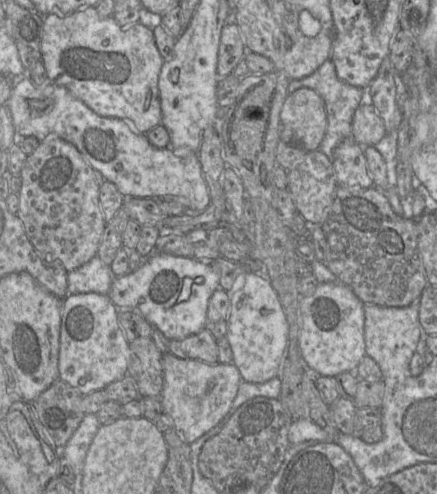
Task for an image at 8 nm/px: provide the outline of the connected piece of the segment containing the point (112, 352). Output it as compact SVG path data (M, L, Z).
M78 293L62 300L58 379L82 394L104 389L127 375L129 342L118 323L118 308L107 295Z

